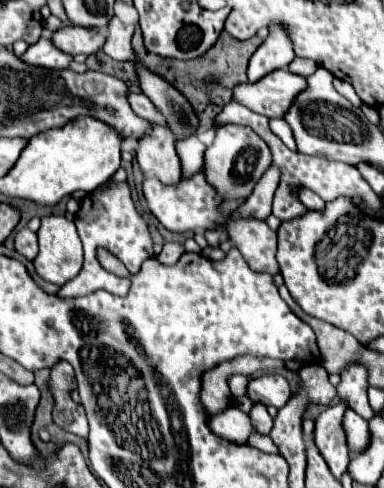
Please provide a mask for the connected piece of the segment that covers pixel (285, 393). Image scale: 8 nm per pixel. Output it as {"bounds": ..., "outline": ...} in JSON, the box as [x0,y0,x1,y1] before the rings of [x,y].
{"bounds":[247,373,291,409],"outline":[[[269,373],[269,375],[249,379],[247,397],[253,403],[257,403],[257,399],[259,399],[259,403],[263,403],[263,405],[267,405],[267,407],[271,405],[271,407],[279,409],[291,397],[291,387],[283,375]]]}

